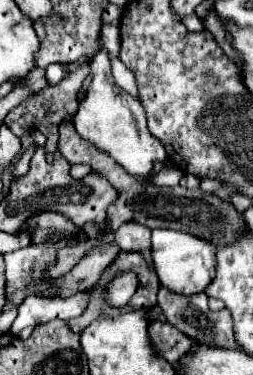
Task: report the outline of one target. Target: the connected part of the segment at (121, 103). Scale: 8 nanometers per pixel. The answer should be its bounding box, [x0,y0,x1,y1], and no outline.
[73,49,167,177]

